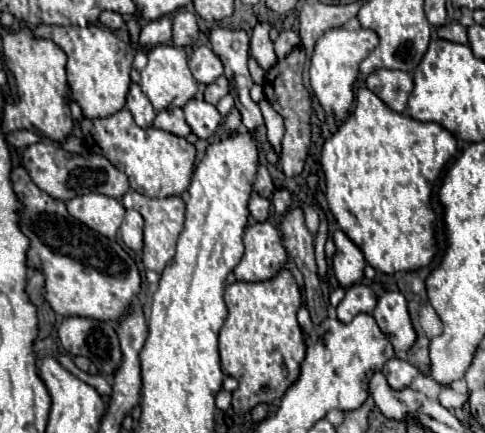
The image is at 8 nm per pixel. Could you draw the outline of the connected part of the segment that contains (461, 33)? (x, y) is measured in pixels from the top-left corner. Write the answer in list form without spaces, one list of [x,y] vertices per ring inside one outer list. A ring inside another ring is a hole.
[[[446,24],[437,29],[437,35],[455,43],[468,43],[467,28],[460,24]]]

